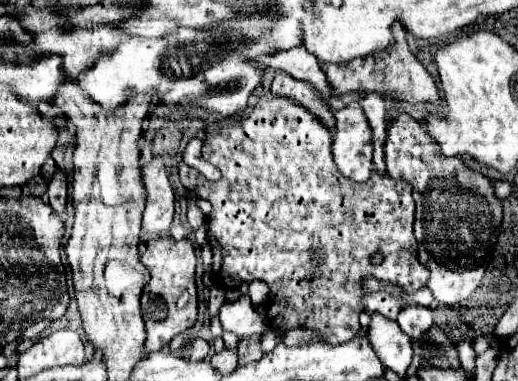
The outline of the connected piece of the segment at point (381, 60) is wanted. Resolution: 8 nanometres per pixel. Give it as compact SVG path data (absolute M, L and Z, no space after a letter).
M396 21L396 25L392 25L392 35L394 35L392 49L386 49L384 53L376 53L376 57L364 57L364 59L348 61L348 65L324 65L324 61L320 61L320 67L326 73L328 83L334 89L334 95L342 95L342 93L350 93L350 91L380 93L380 95L390 93L392 97L406 99L410 103L428 101L428 103L434 103L438 107L440 95L438 95L436 83L434 83L432 75L422 67L422 63L410 51L410 47L406 43L404 27L400 25L400 21Z

